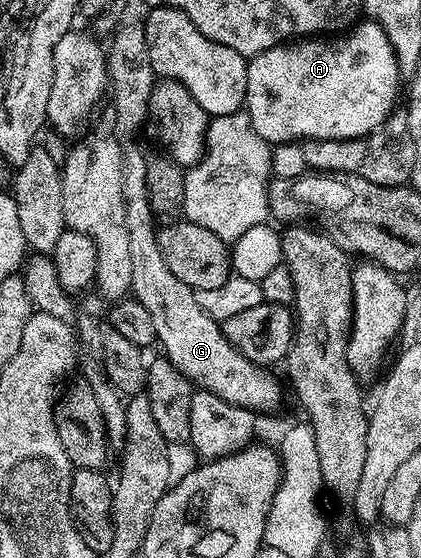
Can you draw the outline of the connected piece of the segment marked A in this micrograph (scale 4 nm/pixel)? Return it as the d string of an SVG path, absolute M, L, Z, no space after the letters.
M372 21L358 22L348 33L342 34L340 37L329 37L324 43L321 37L305 37L300 41L286 41L284 43L276 43L271 49L267 49L263 53L252 56L248 60L249 68L247 69L247 93L245 94L244 110L249 116L251 125L255 129L255 133L259 133L259 137L263 137L270 145L279 143L291 143L307 139L358 139L363 135L368 135L380 128L385 120L393 114L397 99L397 86L403 83L401 68L397 65L397 55L393 51L391 41L387 41L387 33L383 33L383 29L378 23Z

